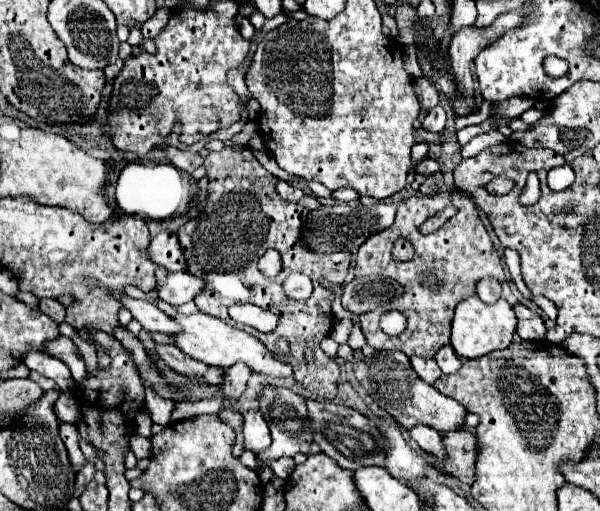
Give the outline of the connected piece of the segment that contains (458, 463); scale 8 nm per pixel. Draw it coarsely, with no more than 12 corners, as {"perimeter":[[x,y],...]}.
{"perimeter":[[445,432],[445,460],[427,454],[441,472],[473,484],[475,434]]}

